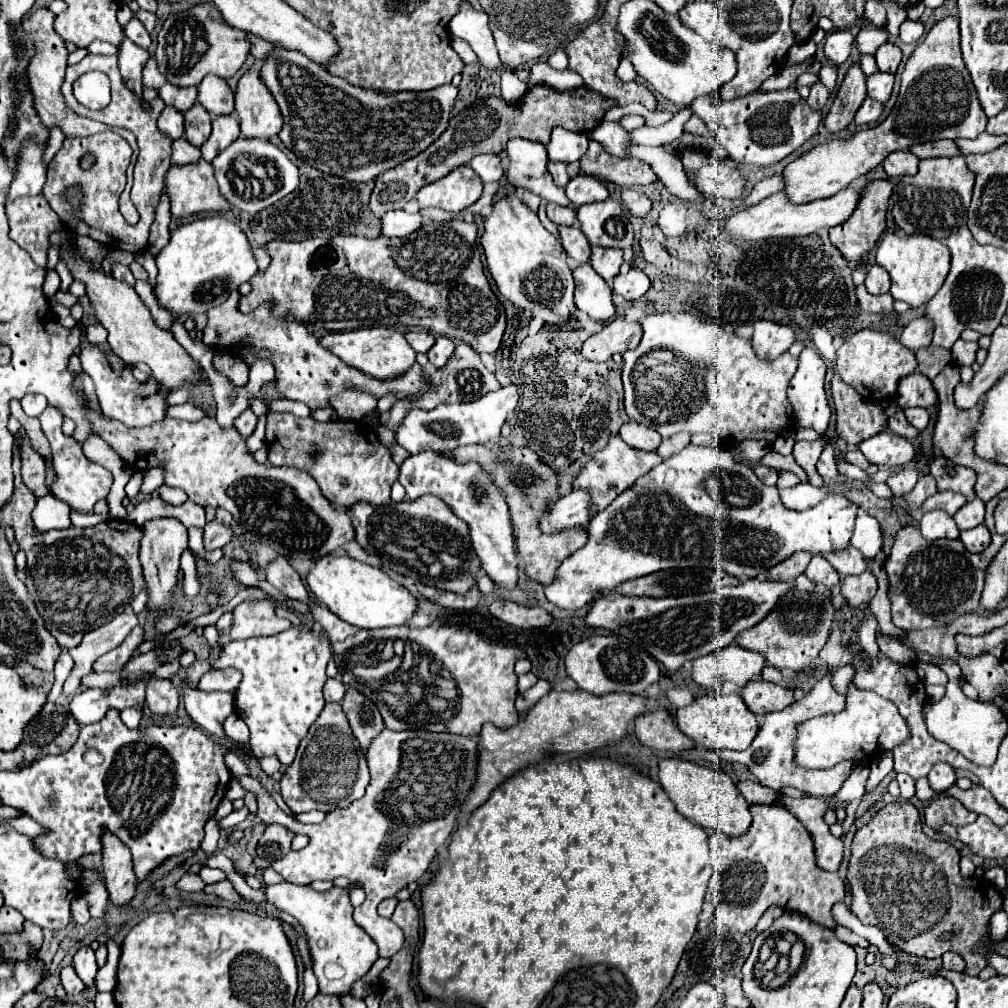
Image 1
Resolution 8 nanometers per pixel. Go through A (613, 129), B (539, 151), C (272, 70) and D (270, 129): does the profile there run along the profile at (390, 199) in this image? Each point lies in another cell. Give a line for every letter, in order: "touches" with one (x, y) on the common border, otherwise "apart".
A: touches (595, 126)
B: touches (523, 139)
C: touches (417, 154)
D: apart

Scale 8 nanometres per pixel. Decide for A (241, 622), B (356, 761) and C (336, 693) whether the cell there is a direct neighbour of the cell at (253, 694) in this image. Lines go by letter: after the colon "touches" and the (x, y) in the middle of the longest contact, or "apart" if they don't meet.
A: touches (261, 636)
B: touches (306, 734)
C: touches (323, 690)

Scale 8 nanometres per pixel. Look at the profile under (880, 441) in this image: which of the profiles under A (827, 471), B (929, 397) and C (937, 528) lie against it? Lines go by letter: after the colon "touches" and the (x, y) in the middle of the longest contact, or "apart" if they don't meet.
A: apart
B: apart
C: apart

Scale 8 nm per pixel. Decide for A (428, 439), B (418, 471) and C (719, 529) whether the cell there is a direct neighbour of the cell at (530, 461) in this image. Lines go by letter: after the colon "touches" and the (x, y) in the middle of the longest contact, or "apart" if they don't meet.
A: touches (467, 444)
B: touches (494, 484)
C: touches (569, 555)

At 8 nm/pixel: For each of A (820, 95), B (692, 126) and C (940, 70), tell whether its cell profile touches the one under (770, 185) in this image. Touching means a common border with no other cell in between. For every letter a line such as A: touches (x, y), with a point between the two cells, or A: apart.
A: apart
B: apart
C: touches (782, 182)

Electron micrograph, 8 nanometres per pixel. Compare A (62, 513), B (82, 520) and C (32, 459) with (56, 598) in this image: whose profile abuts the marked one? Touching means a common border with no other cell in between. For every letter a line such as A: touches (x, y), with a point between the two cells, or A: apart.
A: touches (45, 530)
B: touches (90, 525)
C: touches (20, 469)

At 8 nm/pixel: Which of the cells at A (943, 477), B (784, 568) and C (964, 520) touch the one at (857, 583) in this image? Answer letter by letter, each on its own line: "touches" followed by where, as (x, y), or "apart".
A: apart
B: apart
C: apart

